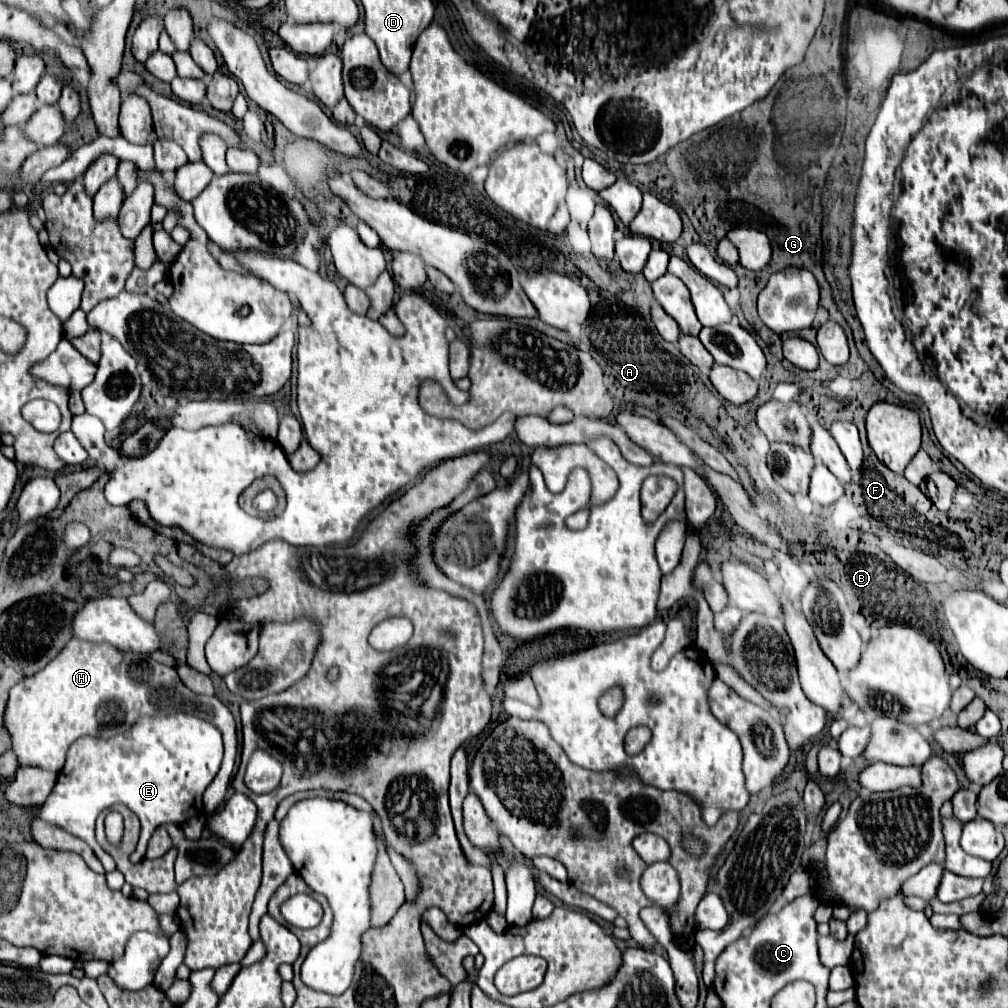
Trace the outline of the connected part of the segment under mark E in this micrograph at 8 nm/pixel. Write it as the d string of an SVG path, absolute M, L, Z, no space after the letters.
M175 714L175 716L151 716L141 718L129 732L113 736L109 740L97 740L97 738L79 738L71 744L67 752L67 764L57 776L57 784L53 786L47 802L43 804L39 816L51 824L57 824L71 832L73 836L85 840L95 856L101 860L103 868L107 872L115 870L115 860L101 850L101 846L95 840L95 820L103 808L109 808L111 804L125 804L129 806L141 820L141 838L137 852L143 856L147 842L157 826L161 824L185 824L187 820L201 816L203 810L203 792L219 772L223 760L223 740L221 732L207 720L187 716L187 714Z

